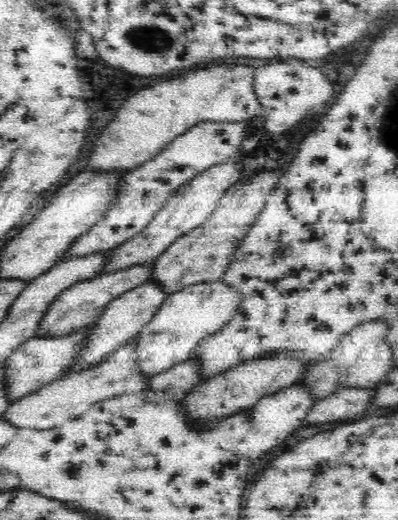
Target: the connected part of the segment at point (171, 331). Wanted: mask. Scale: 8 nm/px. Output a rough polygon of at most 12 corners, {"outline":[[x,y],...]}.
{"outline":[[222,280],[174,291],[134,339],[152,376],[188,360],[232,320]]}

